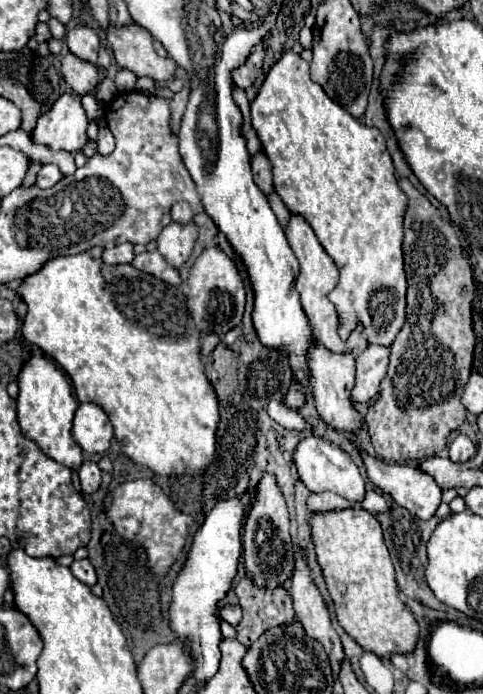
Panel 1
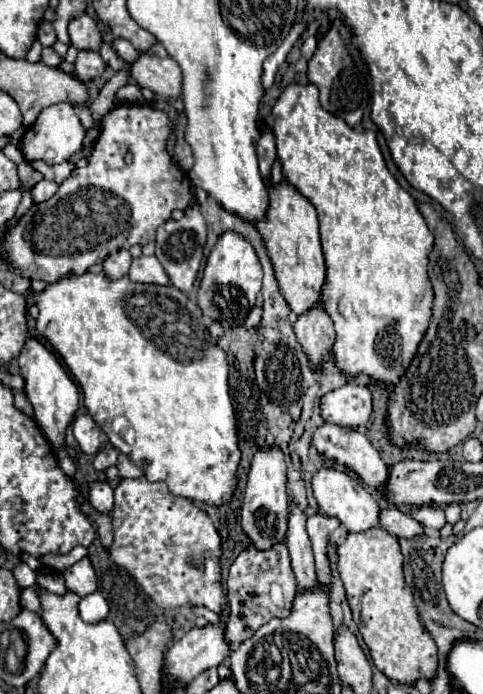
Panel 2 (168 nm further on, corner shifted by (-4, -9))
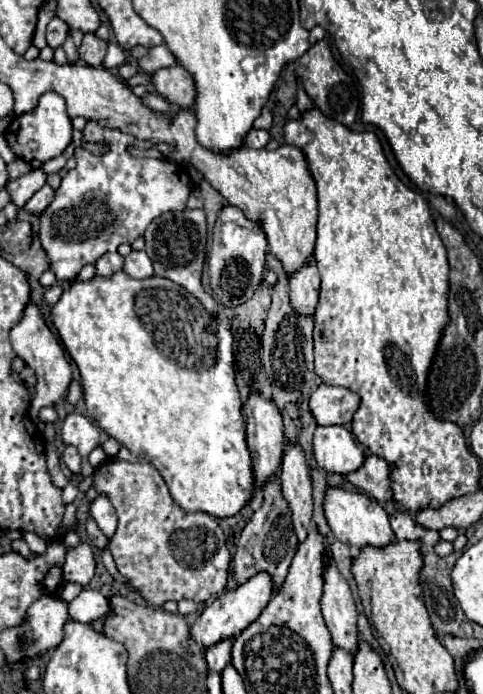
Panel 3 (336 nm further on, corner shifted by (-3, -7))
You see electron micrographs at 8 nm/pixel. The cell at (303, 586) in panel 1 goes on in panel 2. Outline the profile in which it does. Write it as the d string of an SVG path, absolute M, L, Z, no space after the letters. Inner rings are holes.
M291 503L289 523L287 523L287 547L291 553L291 565L293 565L299 587L313 587L317 575L313 565L309 535L305 531L305 521L307 521L307 513L299 509L295 503Z

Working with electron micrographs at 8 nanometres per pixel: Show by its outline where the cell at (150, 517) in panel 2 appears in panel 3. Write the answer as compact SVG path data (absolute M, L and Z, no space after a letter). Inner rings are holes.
M118 457L106 459L94 473L94 487L98 493L108 495L112 501L118 527L110 539L110 551L114 555L118 573L124 575L140 593L140 597L156 607L162 607L166 601L192 599L196 603L208 601L212 595L222 595L228 571L230 571L230 553L226 549L226 537L214 517L206 513L188 513L184 511L170 495L160 473L148 463L128 463Z

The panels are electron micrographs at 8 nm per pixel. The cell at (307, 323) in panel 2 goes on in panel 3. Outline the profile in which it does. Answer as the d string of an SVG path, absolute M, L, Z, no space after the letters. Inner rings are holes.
M314 257L308 261L296 277L290 277L290 305L294 313L304 317L314 317L318 305L318 291L320 291L320 277L316 269Z

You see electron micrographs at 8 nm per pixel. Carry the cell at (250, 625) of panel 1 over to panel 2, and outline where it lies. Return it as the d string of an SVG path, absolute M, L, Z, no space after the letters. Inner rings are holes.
M275 543L269 551L257 551L249 545L233 561L227 577L227 599L229 599L229 621L227 639L233 649L249 639L261 625L273 617L285 617L291 611L291 603L297 595L297 581L291 569L291 559L285 543Z

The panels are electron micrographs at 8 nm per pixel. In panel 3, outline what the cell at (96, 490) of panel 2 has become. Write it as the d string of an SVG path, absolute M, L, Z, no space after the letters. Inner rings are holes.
M100 493L100 495L92 501L92 505L90 505L90 515L96 519L96 523L98 523L98 527L102 529L102 533L110 539L110 537L114 535L114 531L116 531L118 519L116 519L116 511L114 511L110 499L108 499L104 493Z

